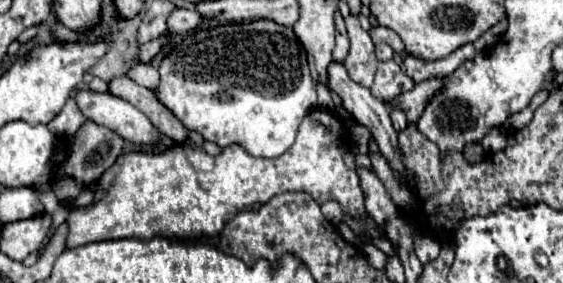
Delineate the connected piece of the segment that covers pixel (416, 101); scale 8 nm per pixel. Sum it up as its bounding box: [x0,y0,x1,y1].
[392,76,446,124]

